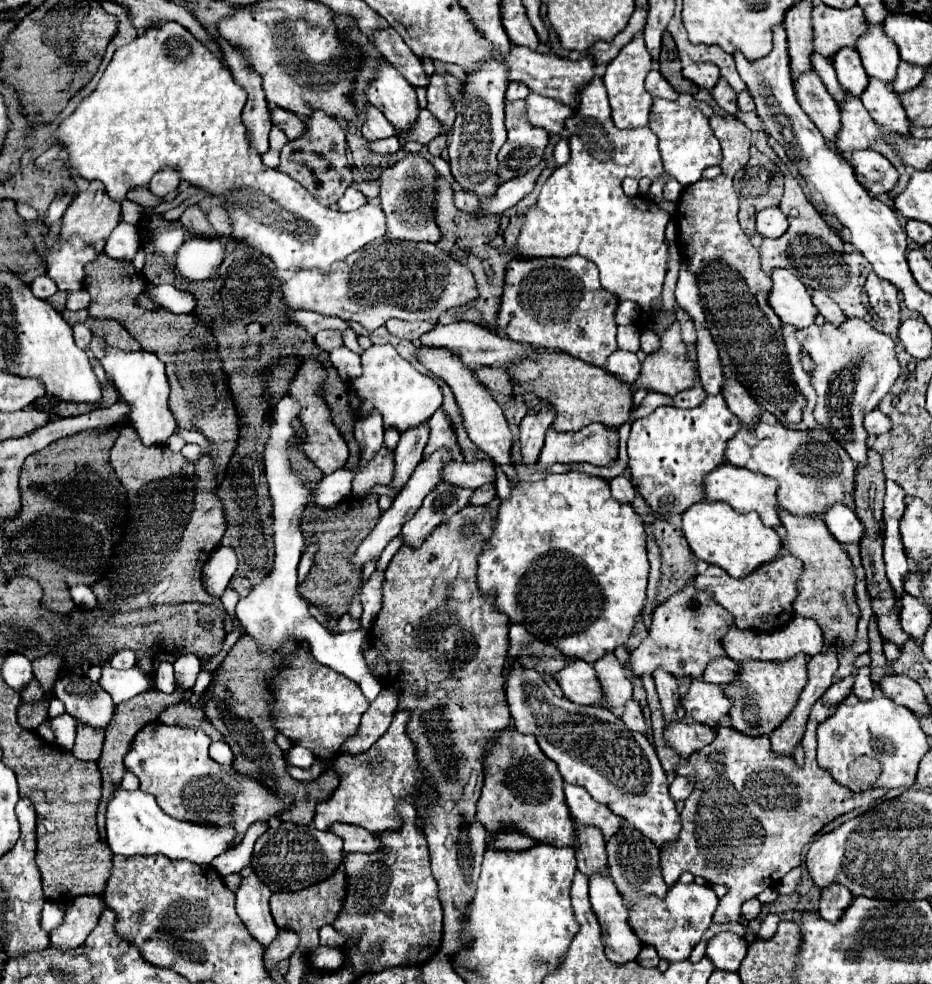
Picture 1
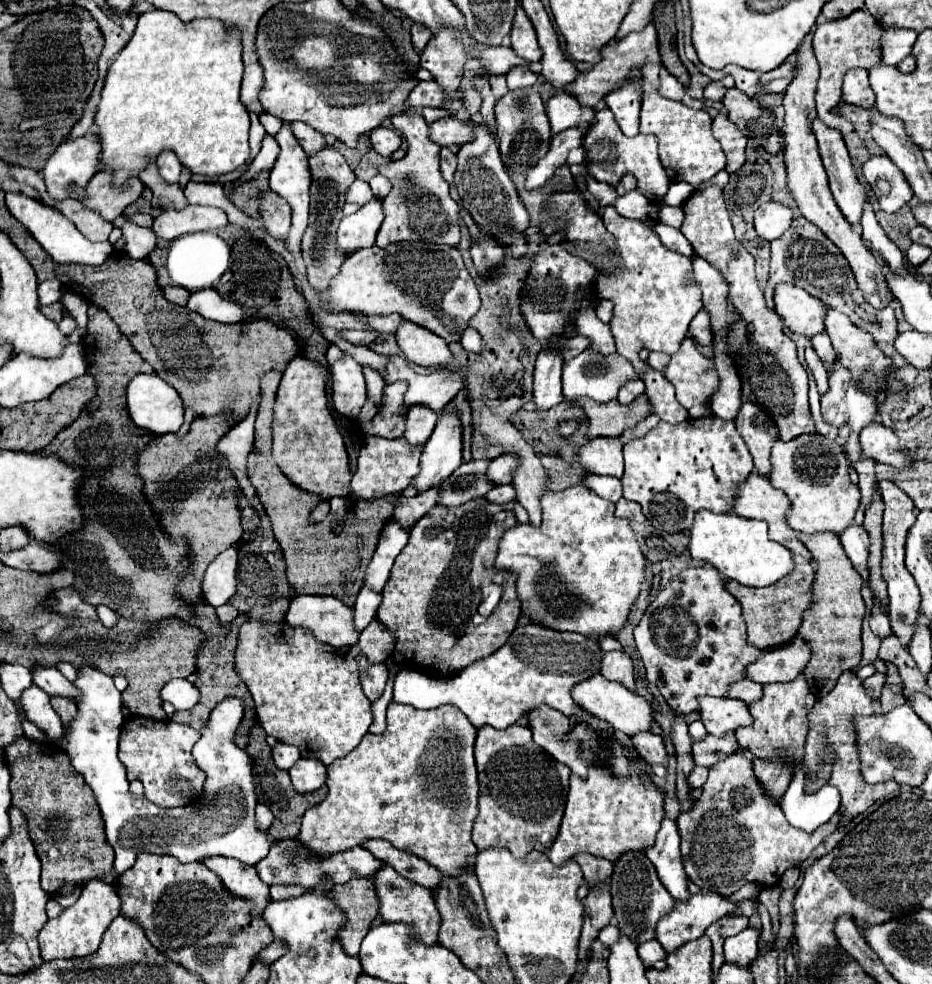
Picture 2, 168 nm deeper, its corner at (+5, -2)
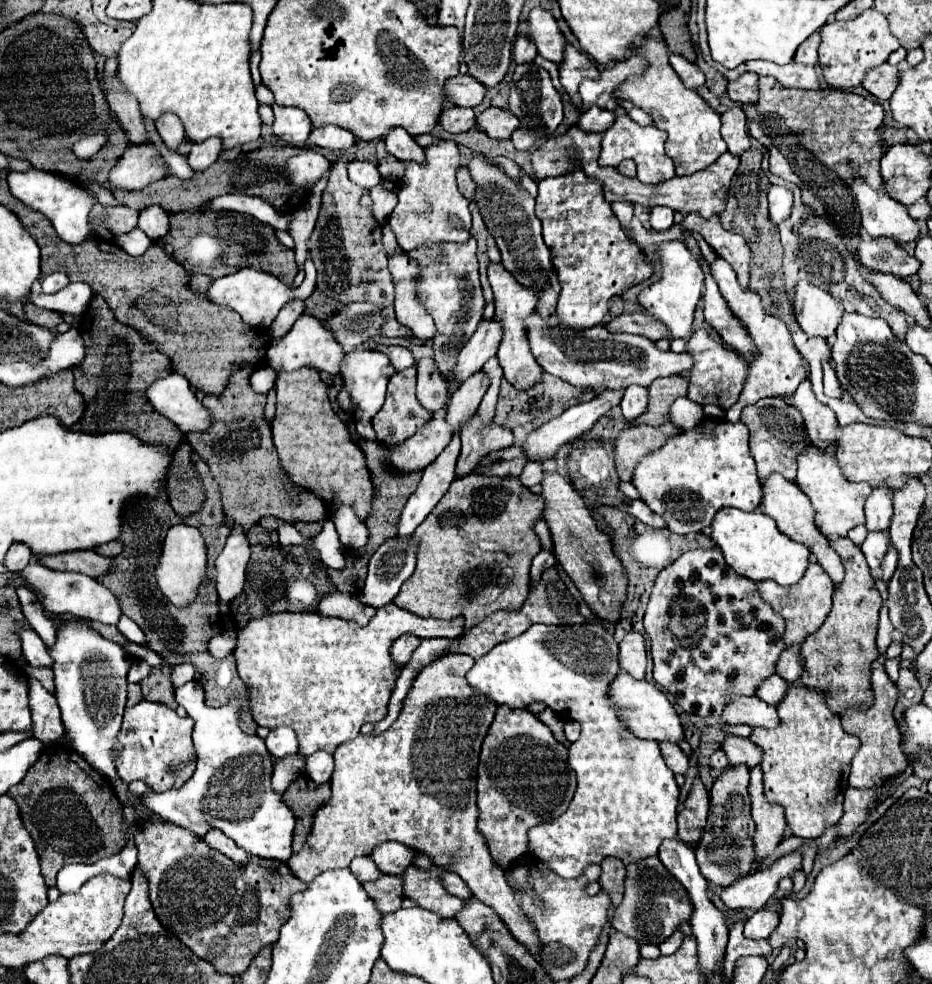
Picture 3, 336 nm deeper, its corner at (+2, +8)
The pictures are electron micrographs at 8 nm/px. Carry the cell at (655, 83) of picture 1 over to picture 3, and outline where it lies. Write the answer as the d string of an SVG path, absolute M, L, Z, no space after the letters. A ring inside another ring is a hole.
M670 54L670 66L674 68L674 72L684 80L684 86L690 90L696 90L698 86L704 84L704 74L698 70L696 64L688 62L686 58L678 56L678 54Z

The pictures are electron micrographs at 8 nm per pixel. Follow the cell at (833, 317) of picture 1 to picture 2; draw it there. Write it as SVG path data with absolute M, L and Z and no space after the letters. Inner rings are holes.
M827 310L827 316L825 316L825 332L827 336L831 338L831 344L833 344L833 350L837 354L837 360L847 368L851 370L853 378L859 380L859 386L861 390L867 390L867 394L873 394L875 392L875 398L877 398L877 404L883 404L885 398L889 394L895 394L895 392L901 392L905 388L903 382L899 382L897 374L895 374L895 364L883 354L883 350L875 344L873 336L865 330L861 330L859 326L855 326L845 314L837 312L837 310Z

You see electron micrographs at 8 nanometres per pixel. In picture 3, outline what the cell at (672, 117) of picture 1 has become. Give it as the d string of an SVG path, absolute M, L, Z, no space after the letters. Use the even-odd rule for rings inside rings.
M646 34L646 38L642 38L632 52L646 60L646 68L640 76L628 76L614 90L614 96L634 102L638 108L652 116L656 128L668 132L666 154L674 160L678 176L700 172L712 162L716 162L718 156L728 150L724 138L720 136L720 114L712 110L698 96L698 92L684 88L682 80L668 64L668 48L662 40L656 40L654 36Z

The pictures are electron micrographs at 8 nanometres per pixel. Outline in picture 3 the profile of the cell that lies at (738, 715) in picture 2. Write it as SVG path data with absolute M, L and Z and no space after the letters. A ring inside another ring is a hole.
M734 696L730 704L726 704L722 712L722 720L726 724L748 724L748 726L762 726L762 728L774 728L778 726L780 718L776 714L774 706L768 706L766 702L758 700L756 696Z

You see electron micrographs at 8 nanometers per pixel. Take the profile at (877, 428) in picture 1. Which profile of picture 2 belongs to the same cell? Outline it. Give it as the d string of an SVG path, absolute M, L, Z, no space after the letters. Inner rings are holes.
M869 424L859 434L861 458L871 458L881 464L889 464L895 468L905 468L911 464L911 456L901 450L897 434L879 424Z

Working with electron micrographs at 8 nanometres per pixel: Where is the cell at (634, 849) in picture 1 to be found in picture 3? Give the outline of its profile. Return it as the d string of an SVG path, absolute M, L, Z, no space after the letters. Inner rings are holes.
M656 856L642 858L638 864L628 864L626 872L624 900L614 910L612 928L638 940L640 944L660 944L674 930L678 930L680 922L690 920L692 904L684 886L662 866Z

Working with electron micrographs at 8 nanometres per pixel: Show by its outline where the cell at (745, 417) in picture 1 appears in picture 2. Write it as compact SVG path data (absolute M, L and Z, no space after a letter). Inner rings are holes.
M745 402L741 406L735 424L753 456L755 470L767 476L771 472L771 462L769 462L771 448L779 440L777 424L765 410L755 406L753 402Z

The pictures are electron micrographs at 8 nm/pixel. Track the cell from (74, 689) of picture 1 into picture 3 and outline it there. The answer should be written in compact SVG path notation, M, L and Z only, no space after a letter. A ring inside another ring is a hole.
M22 628L20 638L22 638L24 658L30 666L34 666L34 668L52 668L54 666L54 660L48 656L50 652L48 652L46 644L42 642L42 638L34 630Z

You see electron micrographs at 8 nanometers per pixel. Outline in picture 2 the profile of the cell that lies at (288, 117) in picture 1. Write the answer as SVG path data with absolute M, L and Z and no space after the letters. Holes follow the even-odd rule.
M293 122L293 134L297 136L299 144L303 146L303 150L307 154L317 154L319 150L323 150L327 146L327 140L321 132L317 132L315 128L303 124L303 122Z

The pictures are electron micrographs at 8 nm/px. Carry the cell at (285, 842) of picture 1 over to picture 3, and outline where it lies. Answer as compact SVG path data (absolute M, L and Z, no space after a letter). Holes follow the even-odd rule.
M380 844L374 852L370 852L370 858L378 864L378 868L384 874L394 874L400 876L406 866L412 864L414 852L402 844Z

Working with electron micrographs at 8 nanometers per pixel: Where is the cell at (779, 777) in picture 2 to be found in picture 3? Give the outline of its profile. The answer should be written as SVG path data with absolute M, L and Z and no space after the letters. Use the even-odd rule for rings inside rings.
M760 766L750 768L750 798L752 798L752 818L756 822L756 860L754 866L764 860L780 844L786 830L786 818L780 804L770 804L764 796L764 780Z

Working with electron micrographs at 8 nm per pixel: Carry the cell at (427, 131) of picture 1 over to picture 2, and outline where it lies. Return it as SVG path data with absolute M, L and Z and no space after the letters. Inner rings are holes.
M443 118L429 126L431 140L441 146L463 146L475 138L475 122L463 122L459 118Z

